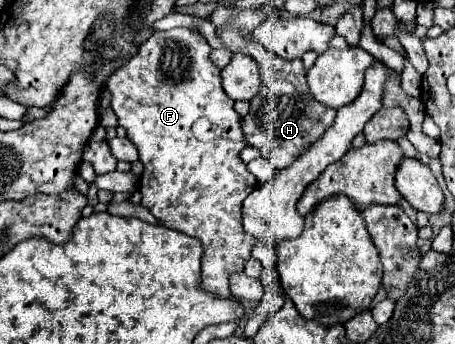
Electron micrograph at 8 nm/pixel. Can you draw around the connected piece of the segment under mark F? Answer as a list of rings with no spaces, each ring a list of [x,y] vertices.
[[[170,29],[170,31],[160,31],[160,33],[154,33],[150,39],[146,39],[140,47],[138,47],[138,53],[126,61],[120,69],[116,69],[108,81],[106,81],[106,87],[110,89],[112,93],[112,109],[118,117],[118,125],[122,125],[128,133],[128,139],[134,141],[134,145],[138,147],[138,153],[140,153],[140,161],[144,163],[144,173],[142,173],[142,179],[140,179],[140,193],[142,193],[142,205],[146,209],[152,211],[154,217],[160,219],[162,225],[170,227],[170,229],[176,229],[176,231],[182,231],[186,235],[192,235],[196,239],[202,241],[202,247],[204,247],[204,253],[202,253],[202,289],[206,291],[212,291],[212,293],[218,293],[220,297],[232,297],[230,295],[230,289],[228,289],[228,275],[234,273],[234,271],[240,271],[244,269],[244,261],[250,257],[250,249],[254,245],[254,237],[248,235],[242,227],[242,201],[254,191],[256,187],[256,177],[246,169],[246,165],[240,161],[240,151],[248,145],[244,135],[242,135],[242,129],[240,129],[240,117],[238,113],[234,111],[234,101],[224,93],[222,85],[220,85],[220,69],[210,61],[210,45],[206,43],[206,39],[192,31],[192,29]]]

